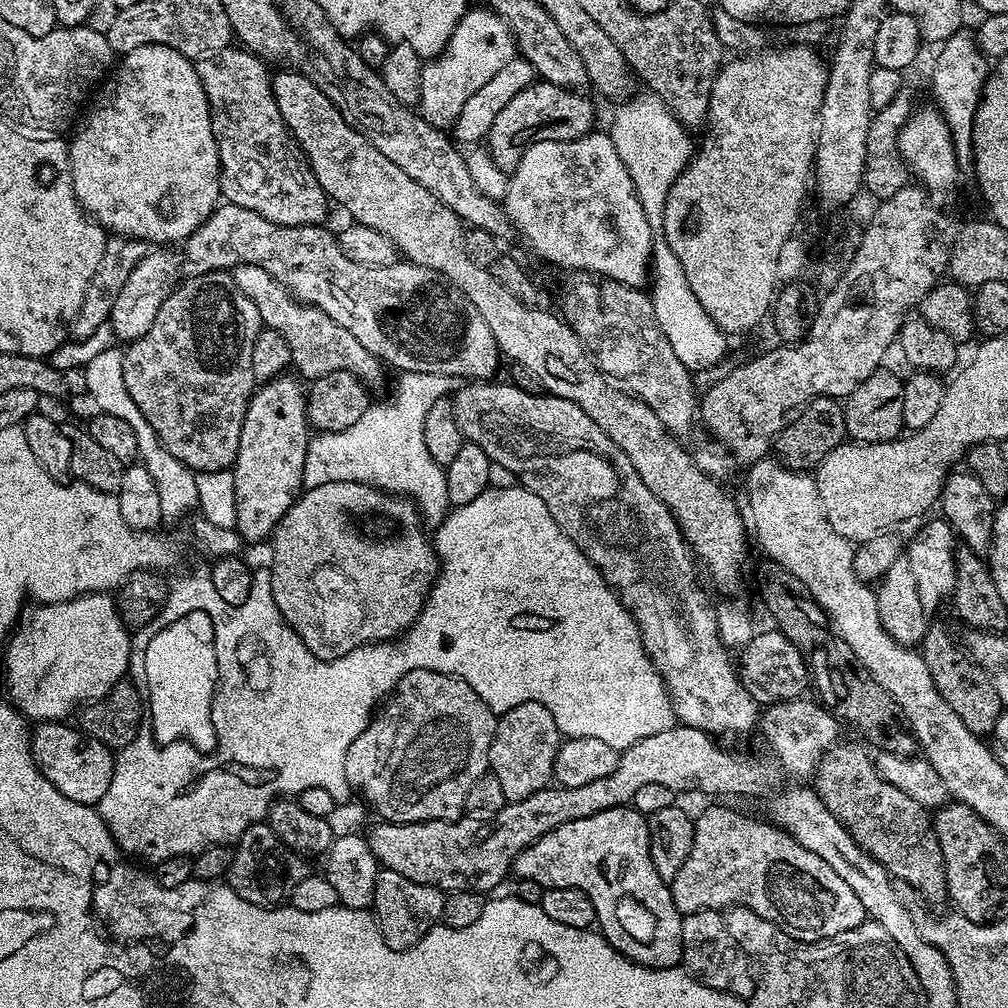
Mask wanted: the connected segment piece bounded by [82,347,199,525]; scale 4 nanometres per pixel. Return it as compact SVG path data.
M119 347L105 350L102 354L91 359L90 363L83 367L84 384L88 387L88 392L92 395L92 400L97 405L99 411L106 414L114 414L114 418L123 418L125 422L130 422L130 427L134 429L134 434L138 434L138 450L140 451L139 459L150 470L154 478L154 486L158 486L158 498L162 505L162 521L165 525L172 524L175 520L183 518L187 512L195 513L197 511L198 489L195 478L197 473L186 467L154 434L154 426L146 422L146 414L138 410L134 398L130 398L130 390L126 390L126 382L122 379L122 362L124 353Z

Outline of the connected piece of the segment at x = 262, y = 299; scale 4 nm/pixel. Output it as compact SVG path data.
M243 264L231 269L230 275L234 286L238 286L238 290L242 290L242 294L254 302L254 306L258 306L261 325L273 328L286 338L292 355L291 367L305 381L317 380L319 376L331 372L349 372L358 377L369 390L383 386L385 365L374 354L370 354L370 350L366 350L366 346L362 346L362 342L358 342L358 338L346 330L346 326L338 326L330 314L309 304L301 304L286 290L286 286L282 286L282 282L278 282L278 278L270 278L270 274L258 266Z

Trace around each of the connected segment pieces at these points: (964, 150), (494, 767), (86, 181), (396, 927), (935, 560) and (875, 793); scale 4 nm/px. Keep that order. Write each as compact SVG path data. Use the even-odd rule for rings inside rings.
M961 30L949 40L939 45L940 53L936 56L936 65L932 68L932 96L935 105L944 115L946 126L952 135L956 160L961 169L972 168L974 154L972 153L972 131L974 130L974 114L978 110L978 102L982 98L984 84L990 71L989 57L980 51L975 35L970 31Z
M522 702L514 710L503 713L496 721L496 733L490 746L488 767L498 778L502 794L511 802L530 798L538 790L549 787L553 779L554 758L562 737L554 722L554 714L538 702Z
M147 44L146 46L138 46L138 50L123 53L119 57L118 63L111 69L107 79L95 89L75 132L76 137L70 140L68 144L74 194L78 198L80 207L109 233L126 236L129 240L147 240L152 246L176 246L187 240L190 234L194 234L194 230L198 230L198 226L202 226L202 222L206 222L206 218L210 218L210 214L221 203L220 159L212 129L206 90L202 90L202 82L198 78L195 63L189 57L178 54L178 50L174 50L170 46Z
M386 868L377 874L370 908L382 938L391 948L412 948L429 930L441 923L444 897L445 893L440 889L422 882L410 882L410 878L402 878L402 874L394 874L394 870Z
M943 518L924 524L916 537L905 543L894 566L886 570L876 588L878 616L886 630L898 642L909 646L921 643L926 630L937 619L940 603L947 601L956 588L956 549L958 537L952 525Z
M844 743L833 744L816 768L814 787L823 804L843 823L860 848L883 865L893 879L918 888L934 904L944 902L947 899L945 868L941 846L931 829L929 811L878 774L863 743Z

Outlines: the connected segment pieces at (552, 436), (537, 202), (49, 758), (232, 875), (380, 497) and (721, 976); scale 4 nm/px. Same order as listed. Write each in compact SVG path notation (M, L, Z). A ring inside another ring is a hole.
M468 382L463 385L465 388L457 396L454 396L452 400L454 414L458 418L458 426L464 432L465 441L482 446L482 450L486 450L486 454L493 464L506 466L506 470L514 470L517 481L523 487L529 488L534 494L538 494L538 498L542 498L542 502L546 502L546 510L550 510L554 522L558 522L561 530L576 543L578 550L582 550L582 554L586 554L586 558L590 558L590 562L599 570L602 578L616 591L616 597L624 603L626 610L632 615L638 626L646 654L652 659L653 666L658 670L658 674L664 680L664 685L668 688L668 696L672 699L672 709L676 712L677 721L717 738L744 736L751 728L753 731L762 715L761 705L757 704L754 698L750 698L746 686L740 684L740 678L733 661L732 664L728 661L727 654L729 655L729 653L726 651L725 644L720 640L716 608L714 604L708 601L707 594L700 589L700 584L696 581L697 565L694 563L693 553L690 551L683 534L680 533L680 528L672 517L672 511L658 497L650 494L646 482L642 482L642 478L638 476L638 470L634 470L634 466L630 466L630 458L626 458L623 450L596 425L594 418L590 418L590 414L586 414L586 410L582 410L577 404L566 398L558 398L551 394L535 396L522 391L521 388L517 388L511 382L496 383Z
M593 130L577 140L534 142L508 177L508 193L503 198L502 207L515 235L520 235L532 247L533 254L541 256L546 263L568 268L564 270L604 276L631 288L643 289L649 283L650 222L642 210L642 202L638 202L634 182L626 166L622 166L622 158L618 158L618 150L614 150L614 142L607 131Z
M40 722L31 729L30 739L32 742L32 757L38 766L38 770L58 790L58 794L66 794L73 802L79 804L99 805L102 794L110 787L110 778L114 774L114 752L107 748L96 736L87 731L79 732L71 728L68 722Z
M261 822L250 826L236 841L226 882L246 902L260 908L280 906L291 897L294 886L310 875L308 864L305 857L290 850L276 837L267 822Z
M326 482L326 486L314 486L307 489L297 500L286 510L286 514L278 522L276 528L272 531L270 545L272 544L272 565L270 571L272 574L272 603L278 606L282 618L302 638L302 642L319 660L333 660L339 656L346 655L350 650L360 648L363 644L379 644L381 642L392 642L401 634L408 631L409 626L413 624L420 612L424 608L424 603L428 600L428 591L432 588L432 583L436 581L438 571L438 557L431 539L424 537L425 529L422 527L422 521L418 515L417 509L408 506L408 509L400 516L400 537L397 540L367 540L364 536L359 536L354 529L348 528L347 512L372 512L375 508L381 508L386 515L392 516L396 512L395 495L383 492L372 484L363 484L362 482Z
M703 908L682 919L682 964L700 983L710 986L720 993L728 992L731 996L747 998L752 995L754 986L753 969L744 951L730 938L726 930L724 912L715 908Z

